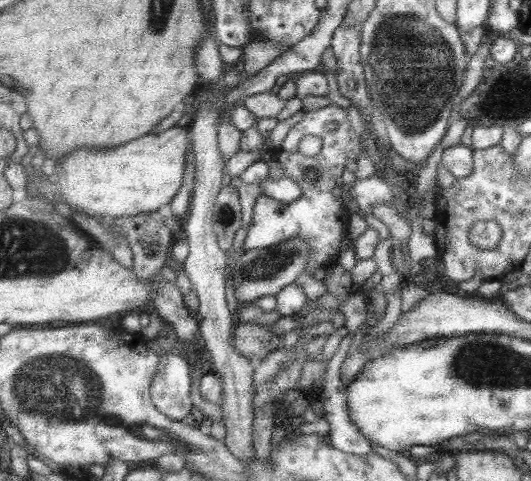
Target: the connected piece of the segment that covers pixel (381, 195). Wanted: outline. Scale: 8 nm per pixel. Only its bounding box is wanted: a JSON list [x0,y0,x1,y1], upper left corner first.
[338,175,394,216]

